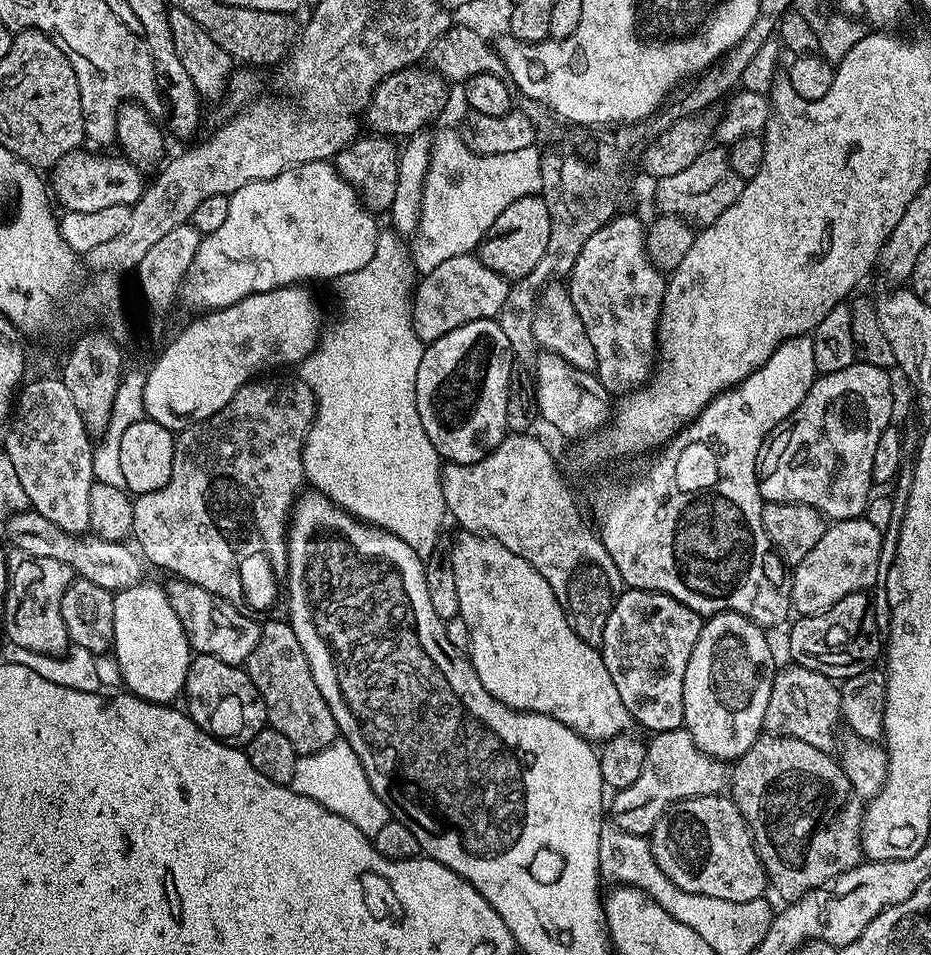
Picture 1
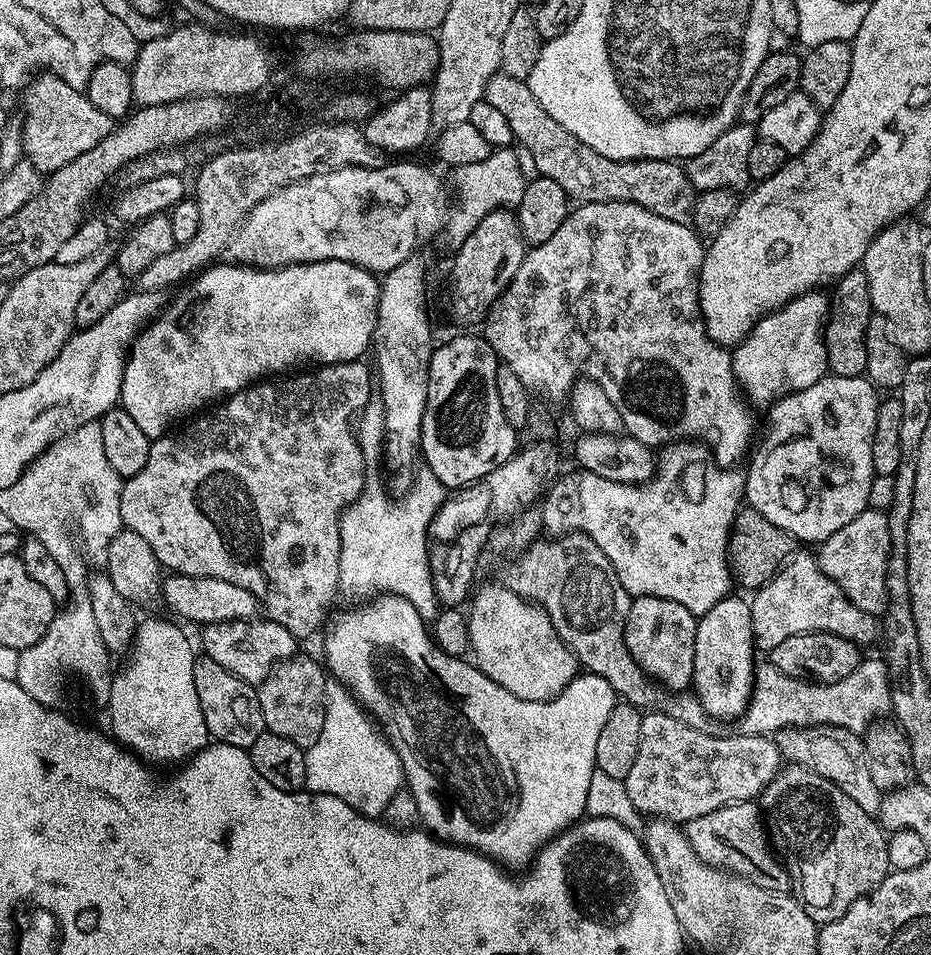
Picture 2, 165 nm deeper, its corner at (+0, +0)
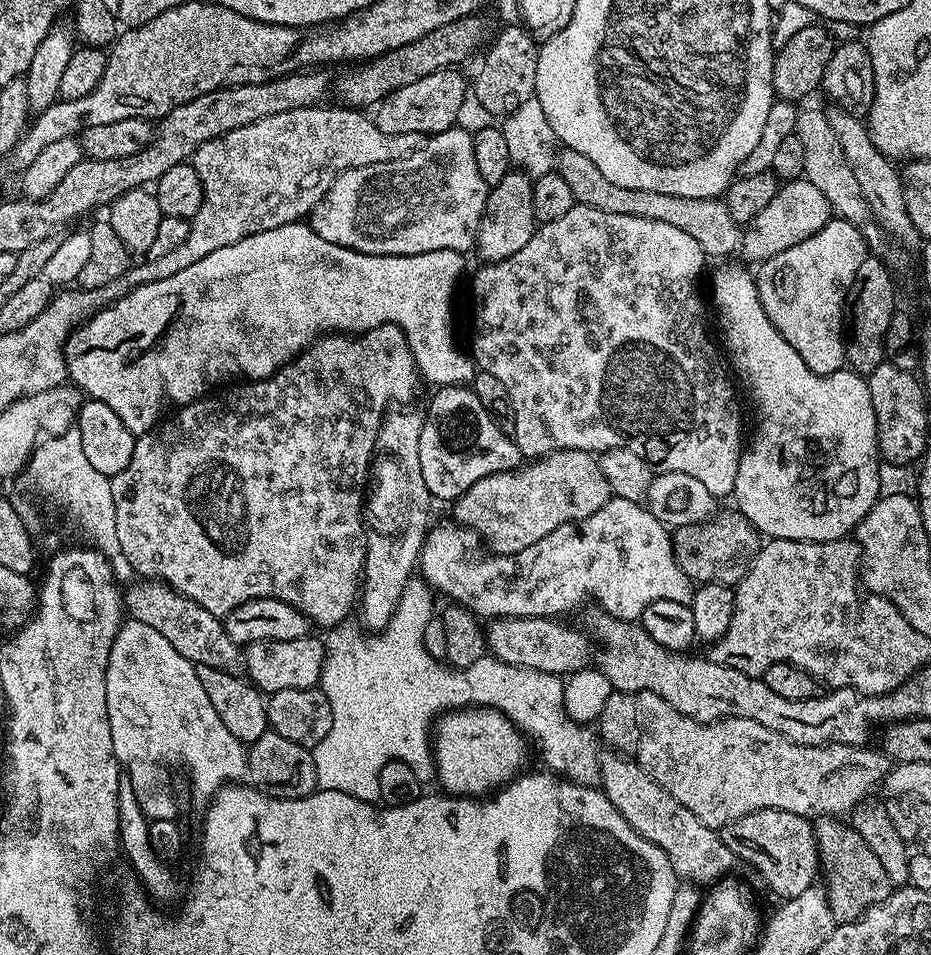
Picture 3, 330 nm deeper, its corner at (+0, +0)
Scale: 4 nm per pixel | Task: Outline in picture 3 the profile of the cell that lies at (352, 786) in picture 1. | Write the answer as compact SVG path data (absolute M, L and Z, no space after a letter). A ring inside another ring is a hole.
M413 578L404 587L402 598L385 628L379 629L367 640L360 636L361 629L355 623L345 622L329 631L324 646L324 665L318 685L330 702L330 734L322 738L311 749L316 767L316 782L320 788L338 790L350 794L367 804L376 804L380 799L378 774L382 766L391 760L401 760L414 770L414 778L428 782L436 776L436 757L434 755L434 721L441 714L461 708L494 708L511 720L529 741L536 740L540 756L555 775L565 780L573 780L587 788L600 783L600 754L598 736L591 727L580 724L568 717L564 709L565 681L559 676L519 668L496 659L491 654L478 658L473 665L455 668L427 653L423 645L423 630L434 617L432 610L434 593L423 579Z

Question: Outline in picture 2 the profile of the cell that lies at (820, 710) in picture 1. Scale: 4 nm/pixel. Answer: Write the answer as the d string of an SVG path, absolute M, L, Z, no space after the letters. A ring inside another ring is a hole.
M814 726L813 728L784 728L775 733L776 749L785 761L801 764L806 770L814 770L822 778L834 782L842 794L850 794L862 810L876 814L880 808L881 790L874 786L870 775L870 762L866 758L866 746L861 733L838 726Z

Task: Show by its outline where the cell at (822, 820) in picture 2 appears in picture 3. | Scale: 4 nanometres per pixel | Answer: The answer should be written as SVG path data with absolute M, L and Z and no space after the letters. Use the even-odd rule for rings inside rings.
M834 816L819 817L815 821L814 831L816 849L820 852L820 864L823 865L822 872L828 875L826 889L830 912L836 924L854 922L870 906L881 904L894 890L894 886L890 878L886 878L886 869L870 851L870 846L866 846L855 828L843 819Z

